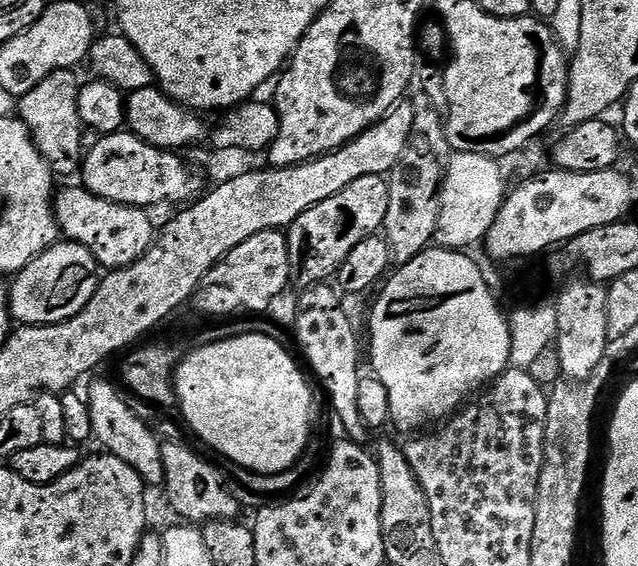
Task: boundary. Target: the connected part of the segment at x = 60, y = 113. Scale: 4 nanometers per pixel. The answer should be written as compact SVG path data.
M59 70L35 90L31 90L26 96L20 97L21 112L19 119L27 126L39 154L49 163L58 177L76 177L81 171L81 166L85 162L87 143L81 137L83 125L79 118L79 94L81 93L82 81L77 80L78 73L73 70Z

